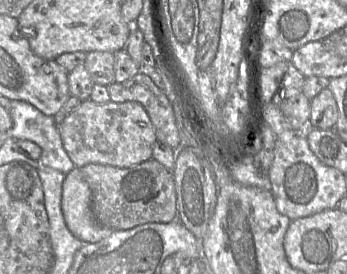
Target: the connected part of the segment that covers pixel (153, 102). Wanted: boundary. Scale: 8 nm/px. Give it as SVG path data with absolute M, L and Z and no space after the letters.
M138 73L124 82L108 85L107 90L112 102L134 101L141 104L154 126L157 141L173 149L181 149L173 107L149 76Z

